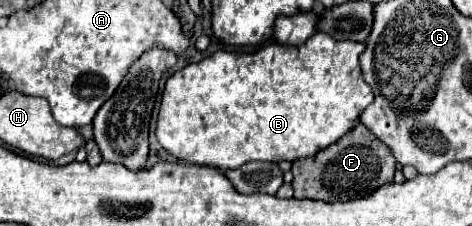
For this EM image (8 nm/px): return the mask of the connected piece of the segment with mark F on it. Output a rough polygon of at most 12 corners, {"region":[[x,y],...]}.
{"region":[[362,123],[294,161],[294,197],[348,201],[392,183]]}

